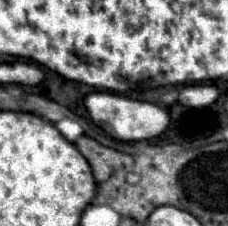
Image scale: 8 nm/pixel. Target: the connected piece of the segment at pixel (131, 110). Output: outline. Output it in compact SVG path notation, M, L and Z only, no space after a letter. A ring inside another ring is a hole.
M107 91L91 93L85 97L85 107L95 125L99 125L105 133L109 133L119 141L147 141L159 137L169 127L169 113L163 107L147 101L135 101L117 93Z

